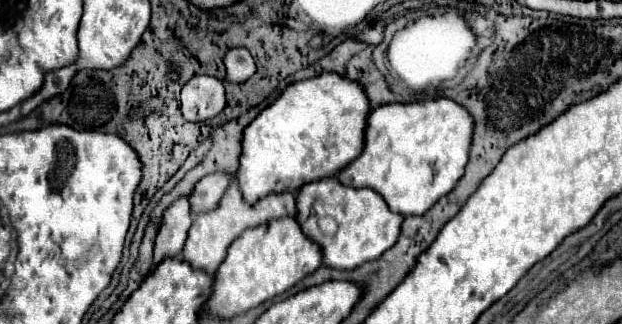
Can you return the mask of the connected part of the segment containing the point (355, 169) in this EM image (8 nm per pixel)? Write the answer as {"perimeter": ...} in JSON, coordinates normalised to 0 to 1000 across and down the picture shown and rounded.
{"perimeter":[[[698,302],[698,309],[682,309],[682,315],[666,315],[666,321],[617,321],[617,327],[608,327],[598,340],[598,352],[592,358],[592,389],[588,389],[588,457],[585,469],[569,494],[563,500],[550,531],[547,531],[547,562],[553,574],[566,574],[566,580],[598,580],[605,586],[608,599],[614,599],[614,611],[621,617],[621,630],[627,636],[627,648],[646,660],[646,667],[656,667],[656,660],[682,660],[688,642],[695,642],[695,630],[720,599],[733,562],[743,549],[746,537],[746,512],[752,506],[752,451],[759,451],[759,358],[752,352],[752,340],[746,340],[740,321],[727,315],[723,302]]]}

